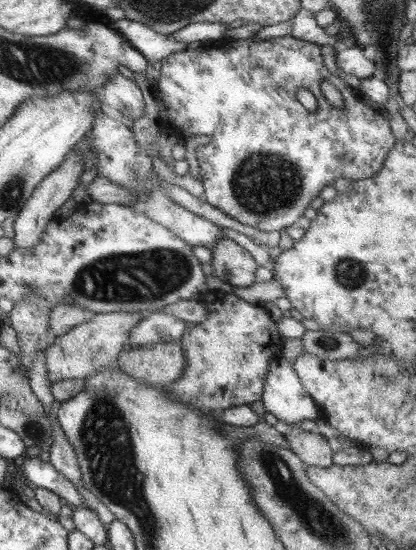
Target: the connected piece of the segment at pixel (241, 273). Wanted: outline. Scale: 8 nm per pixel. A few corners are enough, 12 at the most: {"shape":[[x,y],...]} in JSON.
{"shape":[[226,236],[214,243],[212,271],[231,286],[250,287],[259,269]]}

